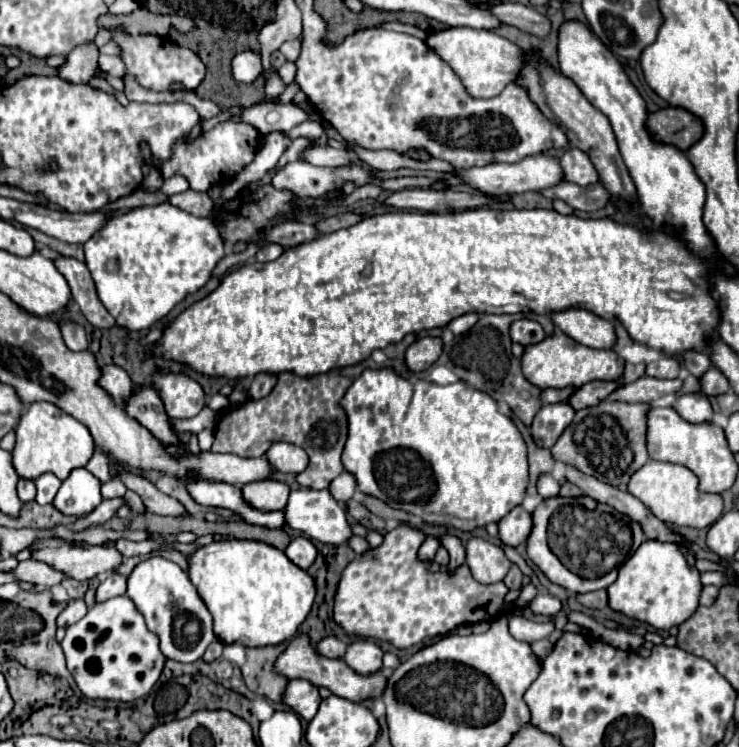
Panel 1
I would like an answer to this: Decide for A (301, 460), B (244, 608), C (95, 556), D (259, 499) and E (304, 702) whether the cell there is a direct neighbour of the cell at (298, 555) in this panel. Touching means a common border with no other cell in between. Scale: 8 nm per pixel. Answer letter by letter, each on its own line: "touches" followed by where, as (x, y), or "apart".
A: apart
B: touches (294, 562)
C: apart
D: apart
E: apart

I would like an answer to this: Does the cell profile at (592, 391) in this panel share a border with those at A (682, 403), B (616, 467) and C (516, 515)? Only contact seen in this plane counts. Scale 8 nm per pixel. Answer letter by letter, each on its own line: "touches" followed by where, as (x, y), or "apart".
A: apart
B: touches (592, 406)
C: apart

